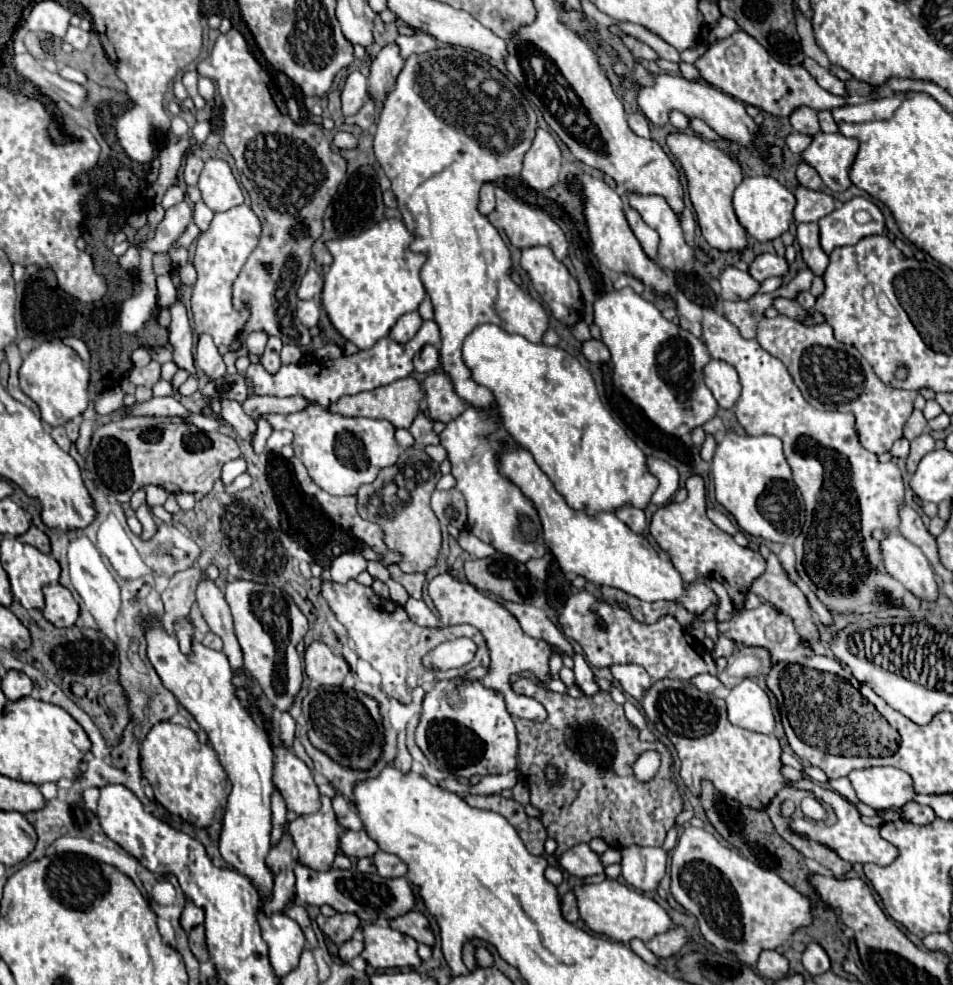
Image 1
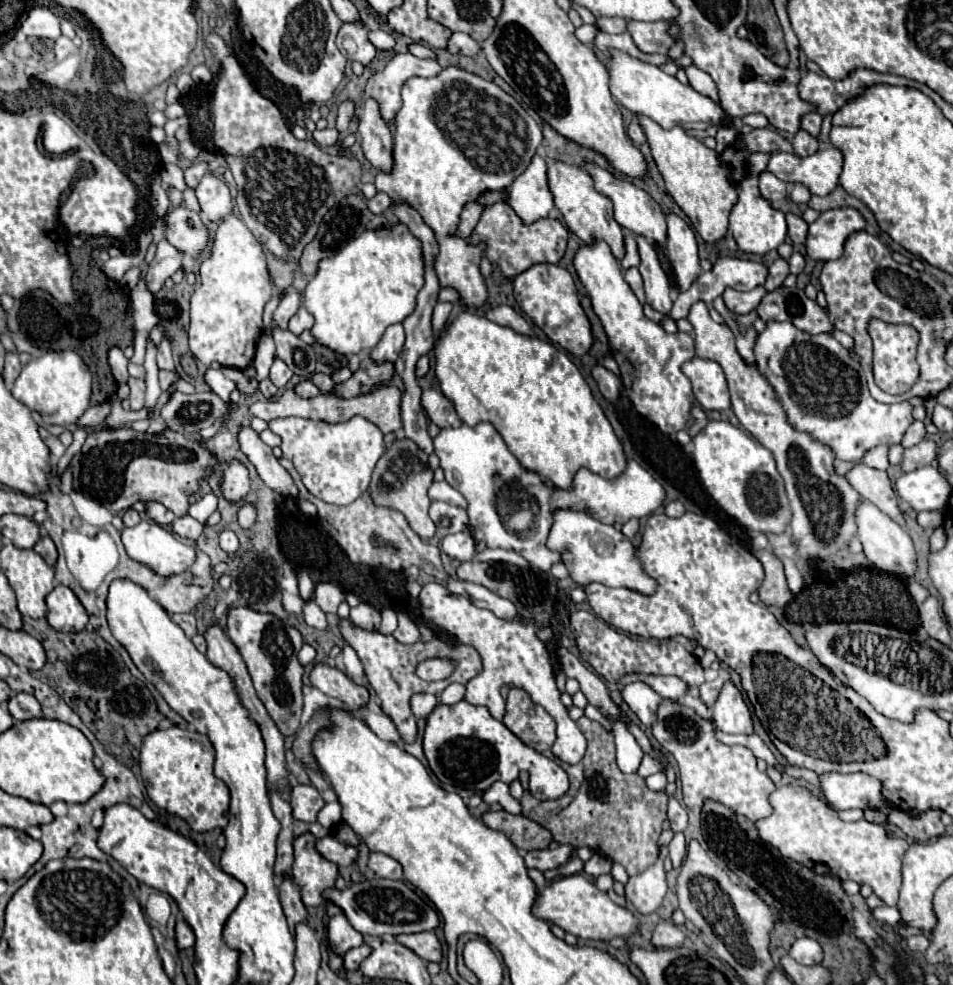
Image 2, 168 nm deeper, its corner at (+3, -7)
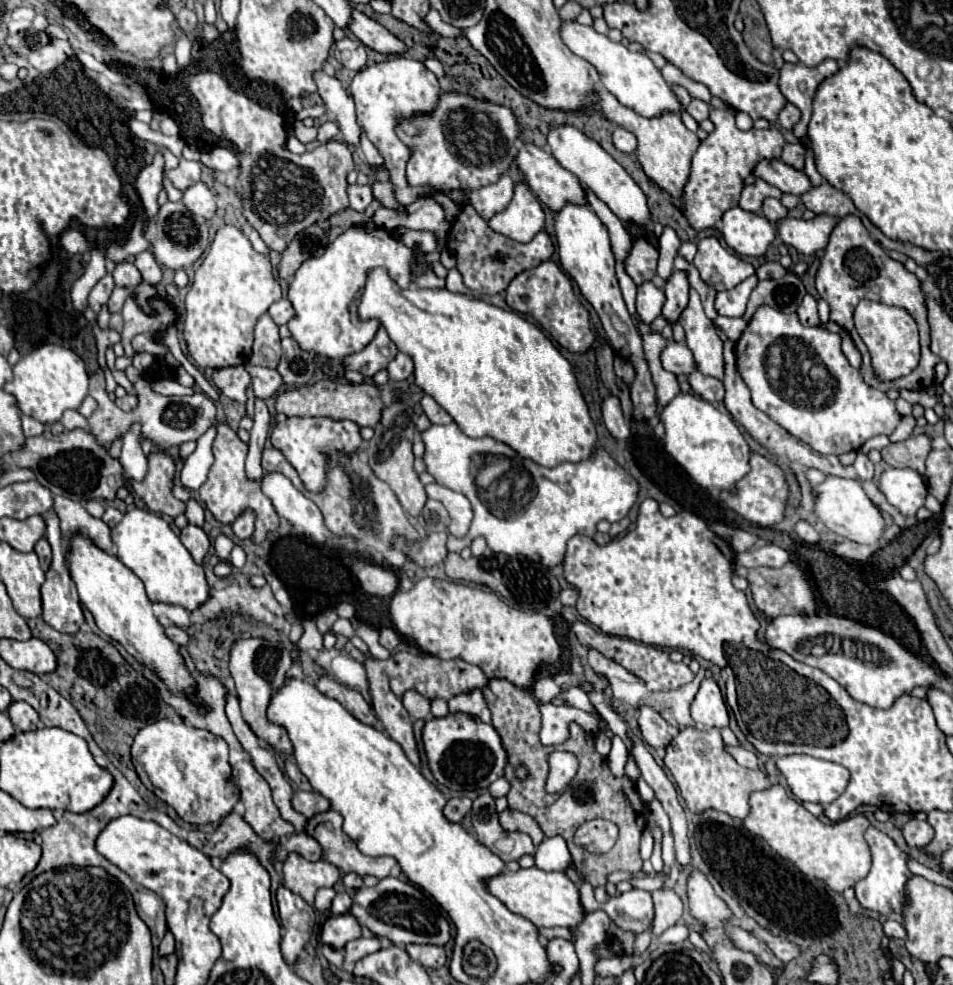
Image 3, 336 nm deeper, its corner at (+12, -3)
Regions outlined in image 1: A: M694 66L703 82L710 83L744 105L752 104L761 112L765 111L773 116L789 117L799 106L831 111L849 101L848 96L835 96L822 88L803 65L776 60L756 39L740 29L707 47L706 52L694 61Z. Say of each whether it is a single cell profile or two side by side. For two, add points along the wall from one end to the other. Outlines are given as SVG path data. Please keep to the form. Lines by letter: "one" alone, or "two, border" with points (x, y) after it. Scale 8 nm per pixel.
A: one

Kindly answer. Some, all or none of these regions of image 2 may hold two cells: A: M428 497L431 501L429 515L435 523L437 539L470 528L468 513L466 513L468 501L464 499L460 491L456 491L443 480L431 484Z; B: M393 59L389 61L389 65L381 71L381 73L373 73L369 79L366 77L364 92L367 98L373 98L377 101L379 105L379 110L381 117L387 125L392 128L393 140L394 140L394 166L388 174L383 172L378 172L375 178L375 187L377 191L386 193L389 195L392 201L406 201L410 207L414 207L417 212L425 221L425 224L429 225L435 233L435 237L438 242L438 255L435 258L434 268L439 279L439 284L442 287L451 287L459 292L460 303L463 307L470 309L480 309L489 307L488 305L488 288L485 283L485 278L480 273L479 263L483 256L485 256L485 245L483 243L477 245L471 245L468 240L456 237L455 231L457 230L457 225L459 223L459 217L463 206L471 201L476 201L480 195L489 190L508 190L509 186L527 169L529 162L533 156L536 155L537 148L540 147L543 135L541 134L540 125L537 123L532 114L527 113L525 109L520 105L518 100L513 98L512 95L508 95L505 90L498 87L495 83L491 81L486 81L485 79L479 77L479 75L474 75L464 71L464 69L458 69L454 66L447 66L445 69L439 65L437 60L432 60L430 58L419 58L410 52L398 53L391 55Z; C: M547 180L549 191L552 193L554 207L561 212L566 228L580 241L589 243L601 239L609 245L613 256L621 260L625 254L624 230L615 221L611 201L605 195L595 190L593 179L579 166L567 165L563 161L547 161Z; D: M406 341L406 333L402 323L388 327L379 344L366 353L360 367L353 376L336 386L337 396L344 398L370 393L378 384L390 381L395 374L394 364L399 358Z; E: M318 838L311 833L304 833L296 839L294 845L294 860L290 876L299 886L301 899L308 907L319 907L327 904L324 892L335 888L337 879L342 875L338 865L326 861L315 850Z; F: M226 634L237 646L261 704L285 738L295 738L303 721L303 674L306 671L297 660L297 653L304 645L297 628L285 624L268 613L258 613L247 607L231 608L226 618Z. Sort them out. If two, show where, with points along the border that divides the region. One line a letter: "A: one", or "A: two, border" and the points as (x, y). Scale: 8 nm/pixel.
A: two, border (431, 502), (433, 500), (442, 500), (465, 509)
B: two, border (442, 68), (434, 76), (413, 76), (404, 83), (400, 90), (401, 103), (391, 127)
C: one
D: two, border (366, 356), (379, 363), (394, 363)
E: one
F: one

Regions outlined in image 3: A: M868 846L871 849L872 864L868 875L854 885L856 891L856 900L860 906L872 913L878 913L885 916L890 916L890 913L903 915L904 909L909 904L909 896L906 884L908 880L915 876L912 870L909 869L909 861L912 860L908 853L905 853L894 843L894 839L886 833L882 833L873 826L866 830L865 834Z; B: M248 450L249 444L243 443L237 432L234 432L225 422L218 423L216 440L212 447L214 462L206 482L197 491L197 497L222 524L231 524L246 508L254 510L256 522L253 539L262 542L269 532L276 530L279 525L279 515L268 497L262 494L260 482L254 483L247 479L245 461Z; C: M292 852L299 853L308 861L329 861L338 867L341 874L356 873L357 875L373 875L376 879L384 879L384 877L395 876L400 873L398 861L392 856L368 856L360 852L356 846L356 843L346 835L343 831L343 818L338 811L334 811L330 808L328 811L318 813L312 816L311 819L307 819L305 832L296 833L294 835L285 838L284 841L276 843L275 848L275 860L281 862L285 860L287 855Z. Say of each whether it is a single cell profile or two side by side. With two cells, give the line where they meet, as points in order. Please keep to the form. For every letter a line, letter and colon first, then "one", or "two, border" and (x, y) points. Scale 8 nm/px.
A: one
B: one
C: two, border (305, 832), (312, 836), (323, 848), (324, 859)

